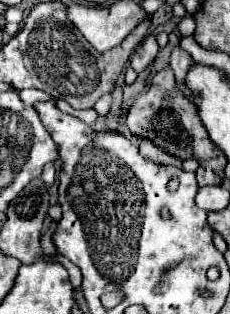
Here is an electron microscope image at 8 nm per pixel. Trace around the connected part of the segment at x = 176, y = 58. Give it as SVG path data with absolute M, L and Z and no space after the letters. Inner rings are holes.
M176 45L174 51L172 51L172 55L170 55L170 69L174 71L176 91L182 93L186 99L196 97L196 93L186 85L186 73L190 71L192 65L194 65L194 59L190 57L190 53L186 53L180 45Z

